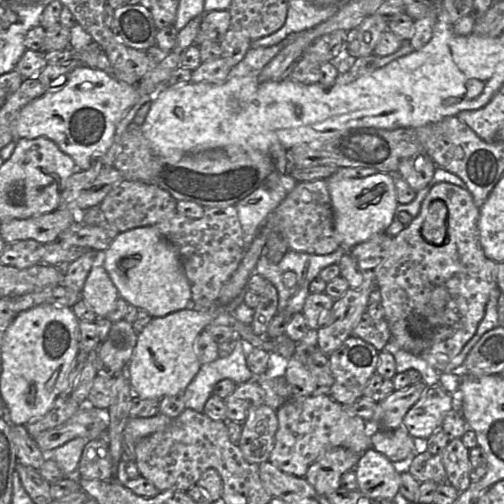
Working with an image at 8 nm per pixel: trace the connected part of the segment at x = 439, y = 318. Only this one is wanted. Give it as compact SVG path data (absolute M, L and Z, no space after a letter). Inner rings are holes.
M438 183L434 185L428 193L428 195L422 201L418 215L413 219L413 221L408 225L406 229L404 229L397 236L392 238L392 242L386 254L386 257L376 270L375 286L381 296L381 303L385 311L384 320L388 324L391 333L391 340L393 340L402 350L407 351L425 360L430 366L435 368L438 372L443 372L449 364L449 362L460 353L464 345L473 337L480 321L484 317L486 304L488 302L491 292L494 289L498 288L498 264L486 257L480 245L480 240L478 237L478 218L479 208L475 206L473 198L467 189L463 189L449 183ZM435 201L444 202L448 210L446 224L446 240L442 245L439 246L426 242L421 235L422 224L428 213L428 209L430 205Z

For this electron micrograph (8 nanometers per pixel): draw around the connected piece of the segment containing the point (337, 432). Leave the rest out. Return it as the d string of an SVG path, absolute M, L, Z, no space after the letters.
M326 392L287 399L276 415L278 428L268 462L296 477L305 477L310 465L332 448L342 447L359 455L371 448L368 422L348 415Z

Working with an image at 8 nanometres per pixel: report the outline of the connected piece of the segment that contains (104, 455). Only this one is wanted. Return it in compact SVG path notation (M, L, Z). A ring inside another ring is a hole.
M89 441L83 449L78 473L81 478L87 480L112 480L112 459L108 443Z

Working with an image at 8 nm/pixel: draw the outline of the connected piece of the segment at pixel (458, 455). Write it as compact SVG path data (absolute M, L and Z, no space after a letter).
M460 438L449 440L441 459L448 477L448 482L459 492L465 491L470 483L469 449Z

